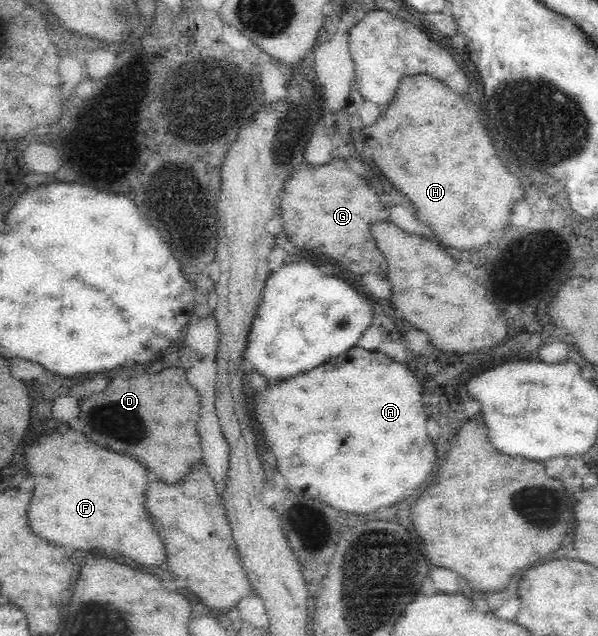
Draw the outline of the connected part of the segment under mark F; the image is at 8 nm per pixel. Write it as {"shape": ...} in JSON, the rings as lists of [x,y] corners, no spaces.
{"shape":[[[67,428],[65,432],[35,436],[23,448],[23,460],[27,474],[33,478],[27,508],[33,534],[57,546],[115,550],[139,560],[145,554],[145,562],[139,564],[165,560],[165,548],[143,508],[147,472],[135,458],[103,448],[85,434]]]}

